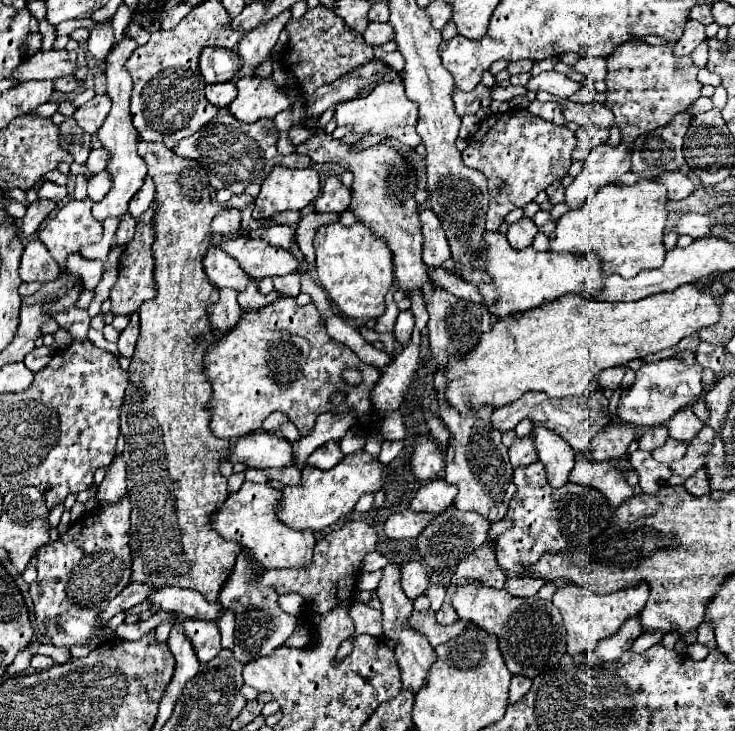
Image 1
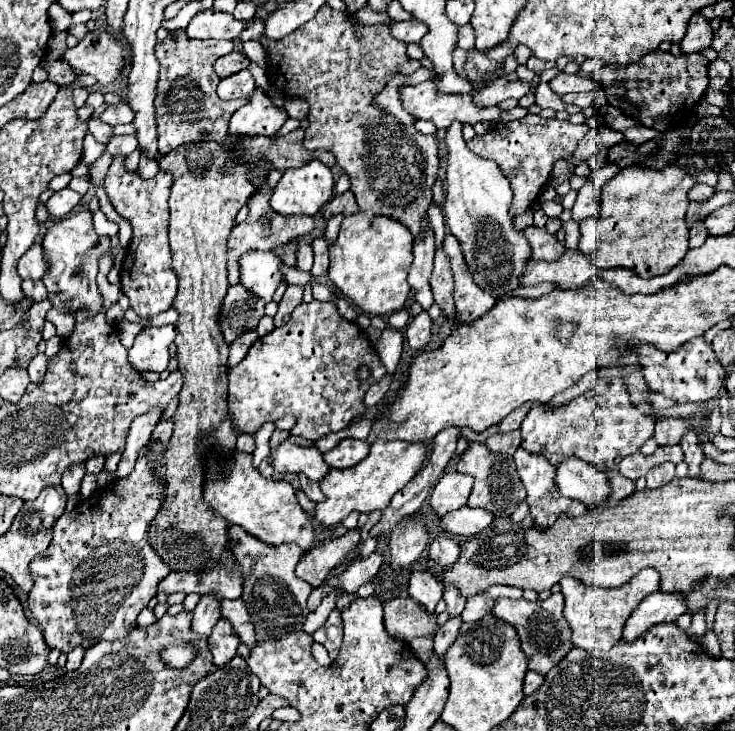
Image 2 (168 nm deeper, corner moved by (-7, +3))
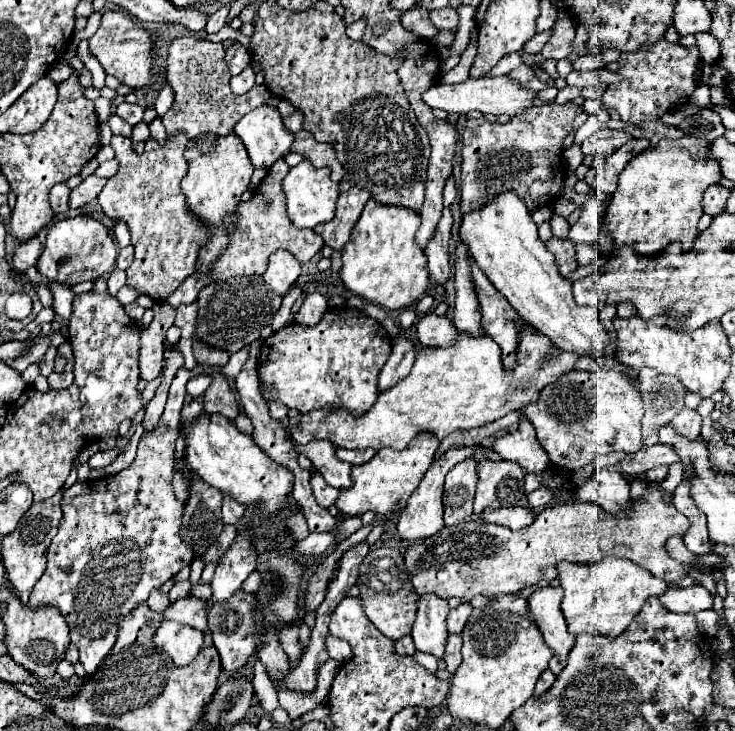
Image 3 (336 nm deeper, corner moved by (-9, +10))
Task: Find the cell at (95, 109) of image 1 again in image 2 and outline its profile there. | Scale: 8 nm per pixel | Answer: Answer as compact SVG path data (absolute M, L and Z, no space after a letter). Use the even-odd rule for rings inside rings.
M120 102L118 106L108 106L108 110L100 116L100 120L104 120L110 126L116 124L130 124L134 120L134 112L126 102Z

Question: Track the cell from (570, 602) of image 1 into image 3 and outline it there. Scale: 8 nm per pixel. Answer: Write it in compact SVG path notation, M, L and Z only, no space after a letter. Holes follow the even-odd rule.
M604 557L594 565L578 563L558 563L558 579L564 589L562 613L572 635L590 633L604 637L618 637L642 609L644 601L652 595L662 595L668 589L668 583L654 577L650 571L634 565L632 561L618 557Z

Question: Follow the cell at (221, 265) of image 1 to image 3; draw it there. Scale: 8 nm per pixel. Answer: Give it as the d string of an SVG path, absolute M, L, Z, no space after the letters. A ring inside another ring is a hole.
M278 249L278 253L270 255L266 275L262 275L262 279L270 285L270 289L274 293L278 293L280 297L288 293L288 289L296 283L298 277L300 277L298 259L290 257L290 253L286 253L282 249Z

